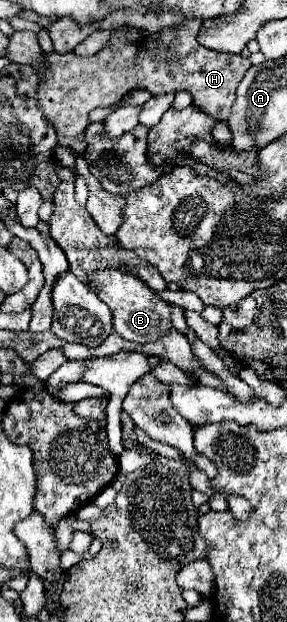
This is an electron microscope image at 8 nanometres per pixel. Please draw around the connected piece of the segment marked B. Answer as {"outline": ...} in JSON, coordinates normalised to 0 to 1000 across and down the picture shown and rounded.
{"outline":[[[341,436],[321,442],[314,465],[334,468],[334,474],[383,494],[390,510],[397,510],[397,532],[467,551],[530,551],[564,545],[592,529],[599,529],[599,513],[592,513],[592,490],[571,487],[537,468],[523,468],[488,449],[425,439],[425,436]]]}

